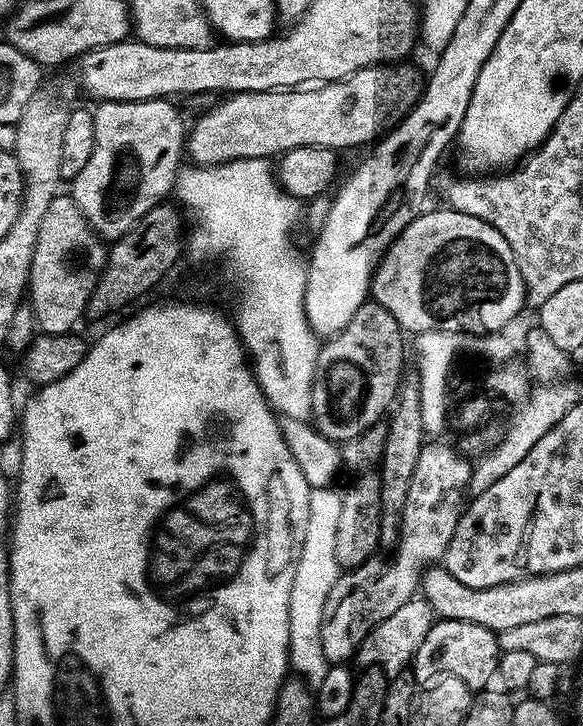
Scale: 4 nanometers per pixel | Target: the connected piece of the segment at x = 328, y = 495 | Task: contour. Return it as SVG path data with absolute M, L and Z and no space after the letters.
M332 486L312 489L312 493L310 494L310 518L306 522L306 534L304 535L304 541L302 542L300 561L296 567L296 573L294 574L294 586L290 586L290 642L288 643L288 663L291 671L313 690L322 682L322 678L326 678L326 670L330 666L329 660L327 660L327 658L325 658L322 654L322 610L326 606L326 598L330 594L330 590L334 586L334 582L342 575L342 569L336 560L336 555L334 554L334 541L336 531L338 530L338 513L342 510L342 502L340 501L341 493L339 491L335 492L334 489L335 487Z

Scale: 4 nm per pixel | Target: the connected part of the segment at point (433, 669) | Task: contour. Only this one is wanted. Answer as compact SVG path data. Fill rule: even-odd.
M437 619L426 634L422 646L418 646L414 663L410 668L410 672L413 672L411 675L417 681L423 682L430 679L431 676L436 676L439 672L442 674L454 674L454 678L462 678L462 682L466 682L468 688L473 690L487 689L491 685L488 683L493 683L496 680L496 671L498 670L498 662L502 651L502 644L499 644L496 640L499 640L497 633L492 632L486 626L478 626L478 622Z

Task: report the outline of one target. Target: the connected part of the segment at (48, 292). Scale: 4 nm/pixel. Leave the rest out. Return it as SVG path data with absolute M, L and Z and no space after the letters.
M71 195L55 196L42 214L42 224L38 226L34 242L34 258L28 271L26 296L32 299L30 307L35 327L50 336L71 333L80 315L85 315L88 298L105 263L105 245L92 231Z

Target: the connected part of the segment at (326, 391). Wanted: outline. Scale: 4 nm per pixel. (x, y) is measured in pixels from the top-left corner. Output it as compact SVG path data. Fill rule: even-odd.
M365 302L342 326L335 336L327 337L319 345L316 354L316 369L313 372L312 389L310 390L310 423L317 428L326 439L333 442L339 440L355 441L368 428L381 423L382 417L391 409L402 382L400 366L404 362L404 340L398 321L380 304Z

